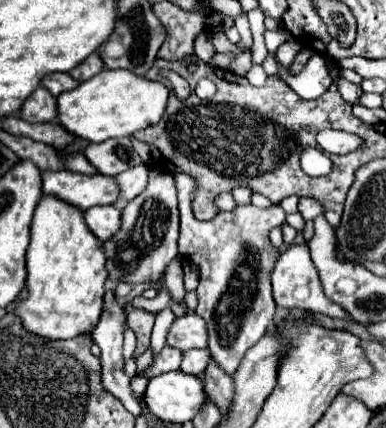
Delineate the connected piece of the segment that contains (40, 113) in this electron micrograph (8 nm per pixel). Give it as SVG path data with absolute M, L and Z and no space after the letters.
M40 86L34 90L34 94L30 94L30 98L26 98L20 116L26 122L54 122L58 118L56 98L44 86Z

